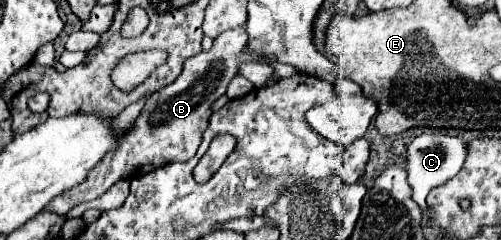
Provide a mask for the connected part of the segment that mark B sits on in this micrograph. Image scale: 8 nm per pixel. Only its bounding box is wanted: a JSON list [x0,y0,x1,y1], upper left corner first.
[44,25,248,215]

